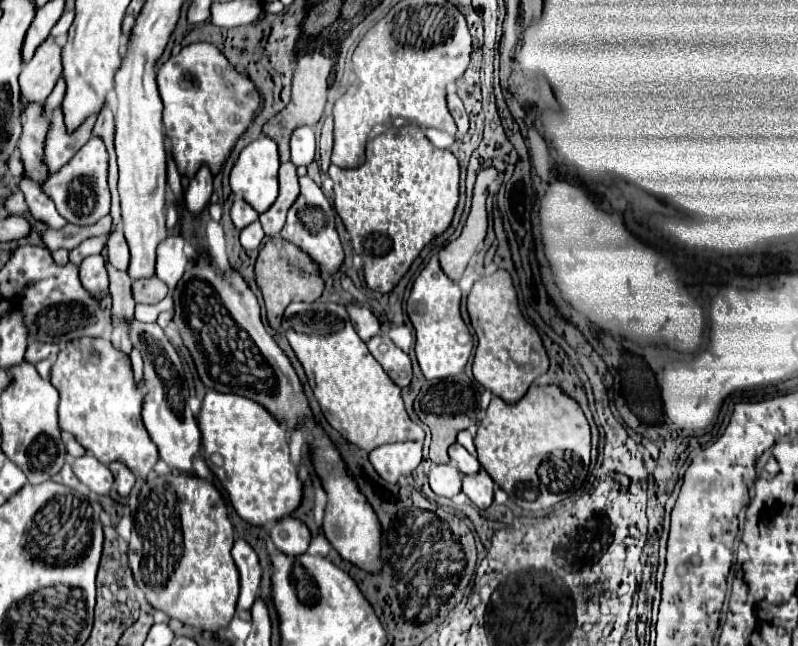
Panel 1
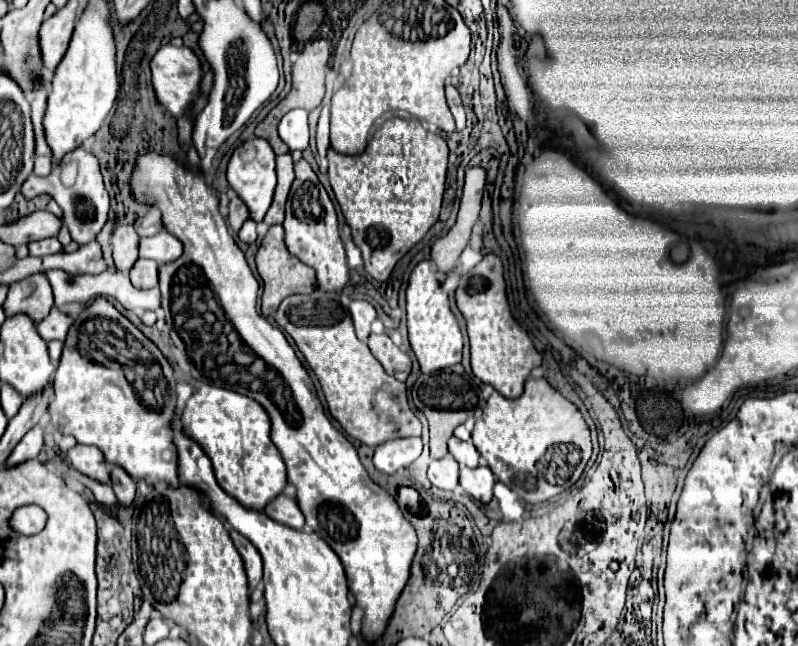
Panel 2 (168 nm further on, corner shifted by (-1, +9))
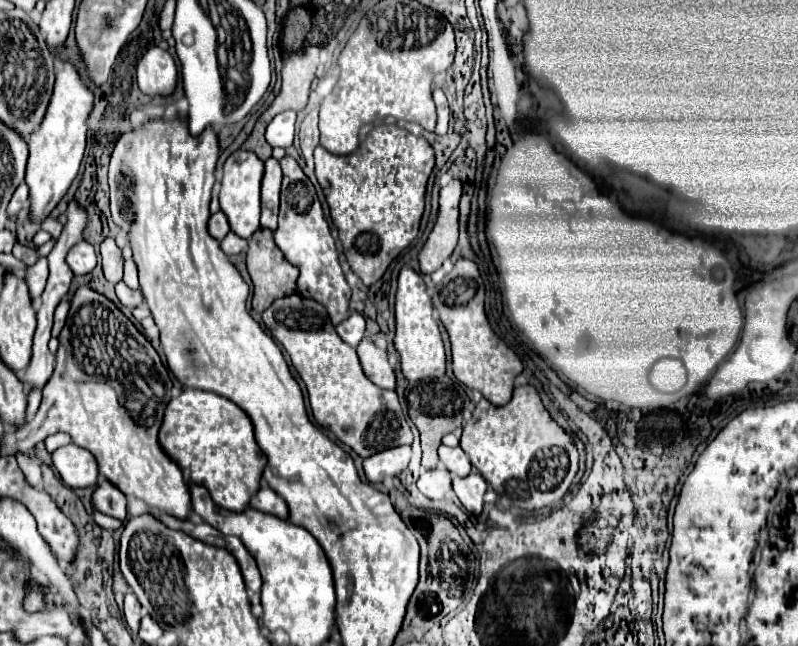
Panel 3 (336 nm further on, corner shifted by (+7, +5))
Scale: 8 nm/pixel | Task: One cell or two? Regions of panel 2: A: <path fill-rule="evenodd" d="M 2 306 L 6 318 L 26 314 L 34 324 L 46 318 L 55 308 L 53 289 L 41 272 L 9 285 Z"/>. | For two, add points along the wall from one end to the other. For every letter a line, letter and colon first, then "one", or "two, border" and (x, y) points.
A: one

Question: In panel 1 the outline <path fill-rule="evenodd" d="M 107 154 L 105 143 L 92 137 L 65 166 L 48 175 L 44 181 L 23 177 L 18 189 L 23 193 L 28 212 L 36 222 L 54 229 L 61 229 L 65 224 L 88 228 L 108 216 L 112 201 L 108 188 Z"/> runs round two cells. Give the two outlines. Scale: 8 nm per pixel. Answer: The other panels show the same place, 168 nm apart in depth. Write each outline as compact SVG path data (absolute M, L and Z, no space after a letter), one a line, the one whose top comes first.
M97 137L89 139L65 166L42 181L42 193L54 203L58 214L74 226L90 227L109 215L111 193L108 188L108 152L105 143Z
M23 177L18 189L23 193L28 212L36 222L42 222L48 228L61 229L68 223L58 214L50 198L42 193L41 186L42 181Z

